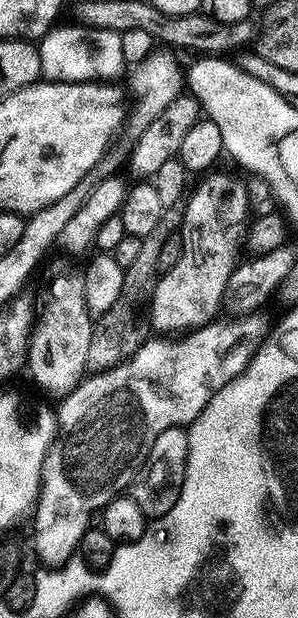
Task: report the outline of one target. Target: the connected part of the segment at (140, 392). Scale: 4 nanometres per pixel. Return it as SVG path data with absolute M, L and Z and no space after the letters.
M245 311L240 315L233 315L237 317L229 317L226 321L221 321L222 319L214 319L212 321L208 321L206 325L198 325L196 329L190 329L188 331L182 332L180 335L153 335L145 340L143 344L139 347L137 351L133 353L133 356L126 358L125 361L121 361L112 369L107 369L105 372L94 372L92 375L86 376L84 379L80 381L74 389L70 389L68 393L64 394L60 398L61 406L56 406L55 409L55 436L53 439L52 445L49 446L49 454L45 457L45 462L43 463L43 471L41 472L41 494L39 495L39 499L37 500L37 508L31 518L31 526L33 525L33 545L37 548L37 553L42 557L44 564L49 567L56 567L58 565L64 564L66 561L70 560L74 556L74 553L78 550L80 546L81 540L83 539L83 535L89 530L88 520L90 518L91 511L99 511L105 508L105 505L108 501L113 500L114 497L124 494L126 490L128 490L129 486L133 484L133 474L137 472L137 468L141 466L142 461L144 461L145 456L151 451L151 443L155 443L155 439L158 435L160 435L163 431L167 431L168 429L176 429L178 427L188 427L192 421L199 416L199 414L203 411L203 407L207 407L207 403L211 403L211 399L214 395L218 393L218 391L223 388L227 383L231 383L231 379L235 379L241 372L247 368L251 362L253 361L254 355L259 351L259 347L263 344L266 337L269 336L271 332L271 321L269 325L269 321L264 317L264 312L261 311Z

